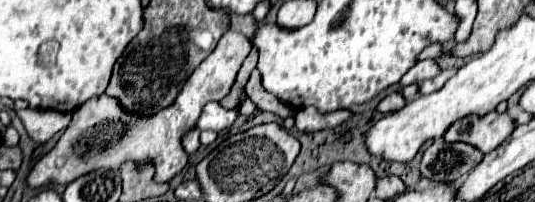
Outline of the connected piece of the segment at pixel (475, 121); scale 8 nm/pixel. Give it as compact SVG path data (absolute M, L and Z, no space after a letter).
M489 112L485 116L469 116L463 120L453 122L449 130L445 130L443 140L445 142L467 142L481 150L483 154L489 154L495 150L509 134L513 132L513 118L503 112Z

